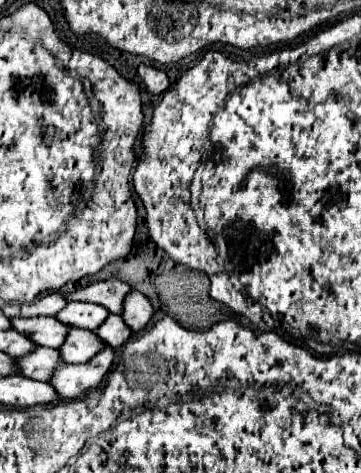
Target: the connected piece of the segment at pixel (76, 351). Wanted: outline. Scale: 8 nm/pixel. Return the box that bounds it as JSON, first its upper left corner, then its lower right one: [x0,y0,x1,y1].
[59,328,105,364]

